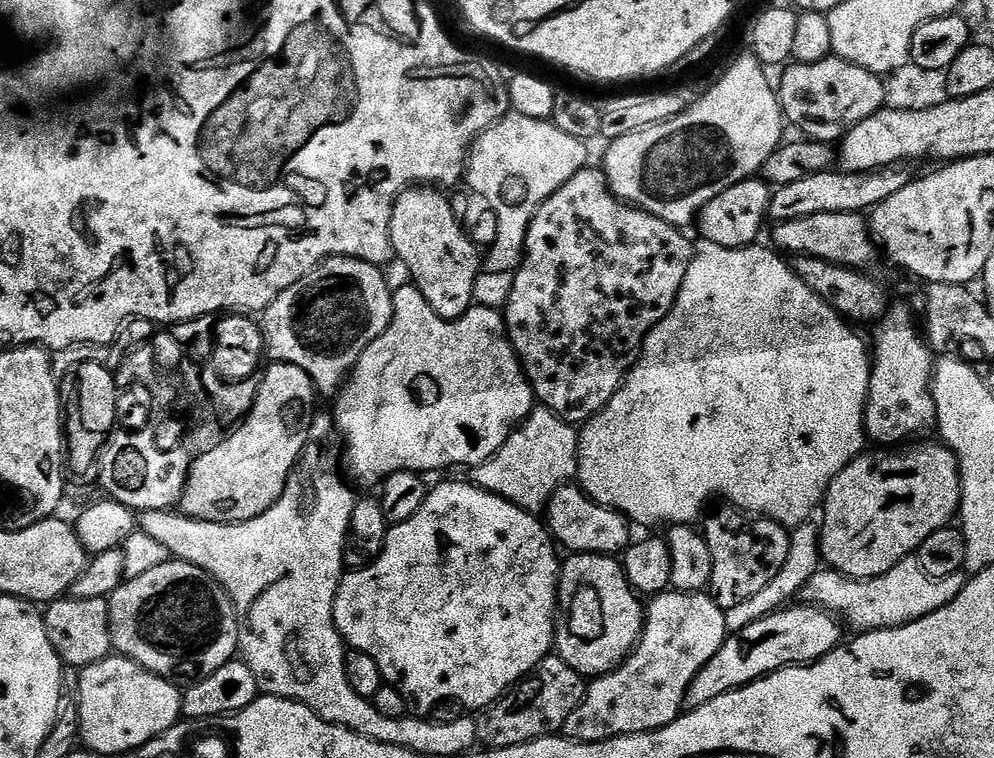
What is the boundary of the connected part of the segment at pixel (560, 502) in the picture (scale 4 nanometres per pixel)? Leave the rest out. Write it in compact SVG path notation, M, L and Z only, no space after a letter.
M572 482L564 484L548 499L547 516L546 527L554 537L555 543L569 548L567 551L572 554L581 552L599 556L620 554L634 540L634 535L632 536L634 528L628 517L612 508L594 502L584 493L583 488Z

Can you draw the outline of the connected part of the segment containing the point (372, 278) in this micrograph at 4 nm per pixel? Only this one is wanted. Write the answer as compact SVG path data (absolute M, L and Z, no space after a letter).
M331 256L329 260L319 264L310 274L306 274L306 278L302 278L294 286L290 286L290 290L282 290L282 294L278 294L278 298L274 298L274 302L270 307L264 309L262 313L262 331L264 333L263 347L268 348L268 352L272 355L273 361L282 363L292 363L294 366L301 367L302 370L312 379L313 386L317 393L332 392L339 393L342 385L345 383L346 377L355 368L360 355L366 350L366 346L370 346L370 342L374 342L374 338L378 338L386 330L386 326L392 321L392 293L393 289L388 288L388 284L384 281L384 276L379 267L375 264L368 264L364 260L356 260L353 256Z

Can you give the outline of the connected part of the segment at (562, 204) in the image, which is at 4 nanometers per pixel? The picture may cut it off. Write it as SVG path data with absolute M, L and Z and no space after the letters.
M595 166L586 167L578 174L574 174L574 178L566 182L566 186L562 186L550 198L546 198L546 202L542 202L542 206L534 214L528 227L528 237L524 243L524 260L514 273L514 286L510 290L510 298L502 311L504 325L508 328L508 340L512 343L512 349L524 368L524 376L532 387L533 397L543 407L549 408L554 415L565 420L567 424L580 426L594 414L602 411L606 402L610 402L610 398L614 398L614 394L628 377L628 372L636 364L637 353L646 337L652 333L652 327L662 322L666 314L670 314L682 290L686 270L694 255L694 247L692 248L691 242L684 235L685 233L675 228L674 225L662 222L649 212L643 212L640 208L625 204L617 196L613 196L604 179L603 171Z

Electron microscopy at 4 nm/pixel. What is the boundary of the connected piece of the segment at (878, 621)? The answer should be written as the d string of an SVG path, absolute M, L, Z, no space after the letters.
M909 558L886 570L886 574L869 580L855 580L853 576L844 576L841 572L831 570L818 571L814 578L810 578L810 582L806 582L802 600L805 605L823 608L832 613L847 627L849 624L856 628L852 630L857 633L877 632L887 628L901 628L926 614L934 614L934 610L954 602L965 583L963 571L950 574L946 578L930 578L930 574L922 570L915 558Z

